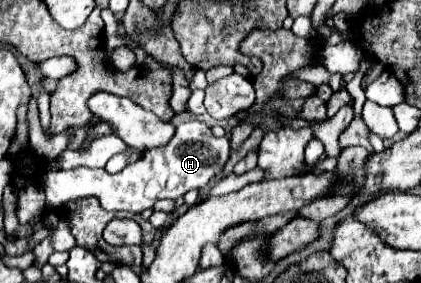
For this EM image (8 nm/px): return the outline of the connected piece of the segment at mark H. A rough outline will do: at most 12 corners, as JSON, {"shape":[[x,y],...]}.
{"shape":[[193,119],[121,173],[47,171],[47,209],[95,195],[143,213],[203,189],[229,139]]}

